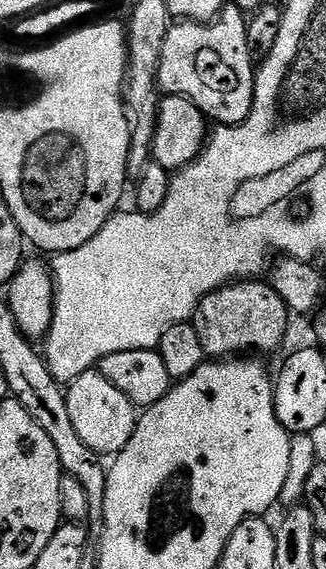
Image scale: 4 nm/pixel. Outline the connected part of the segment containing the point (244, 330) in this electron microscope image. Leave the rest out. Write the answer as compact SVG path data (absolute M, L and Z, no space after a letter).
M240 280L205 296L193 315L204 355L211 360L232 356L271 354L287 338L287 321L293 315L285 300L263 280Z

